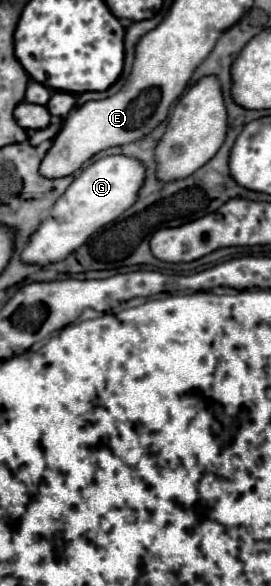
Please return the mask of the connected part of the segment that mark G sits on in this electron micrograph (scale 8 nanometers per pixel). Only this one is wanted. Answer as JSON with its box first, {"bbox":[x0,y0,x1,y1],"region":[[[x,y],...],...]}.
{"bbox":[21,156,145,264],"region":[[[105,156],[93,162],[75,182],[65,190],[65,194],[55,202],[49,218],[45,218],[39,230],[31,236],[29,246],[21,252],[27,264],[49,264],[63,260],[67,254],[77,250],[95,230],[113,222],[127,208],[131,208],[145,184],[145,164],[129,156]]]}

